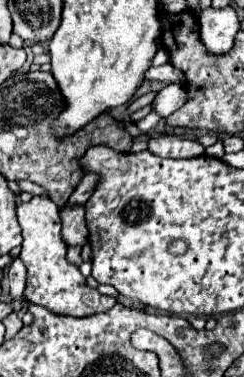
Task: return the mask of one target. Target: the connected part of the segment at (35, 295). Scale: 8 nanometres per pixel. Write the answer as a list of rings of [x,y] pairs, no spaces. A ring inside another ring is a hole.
[[[35,195],[27,203],[17,205],[17,221],[23,229],[23,251],[19,259],[27,267],[27,287],[25,287],[25,299],[43,305],[53,313],[73,315],[73,317],[87,317],[101,311],[111,309],[117,301],[113,297],[101,295],[97,289],[91,289],[85,283],[85,277],[79,273],[75,265],[67,261],[67,245],[63,243],[59,231],[61,231],[61,219],[59,219],[59,207],[47,197],[47,195]],[[89,295],[89,303],[83,303],[83,297]]]

